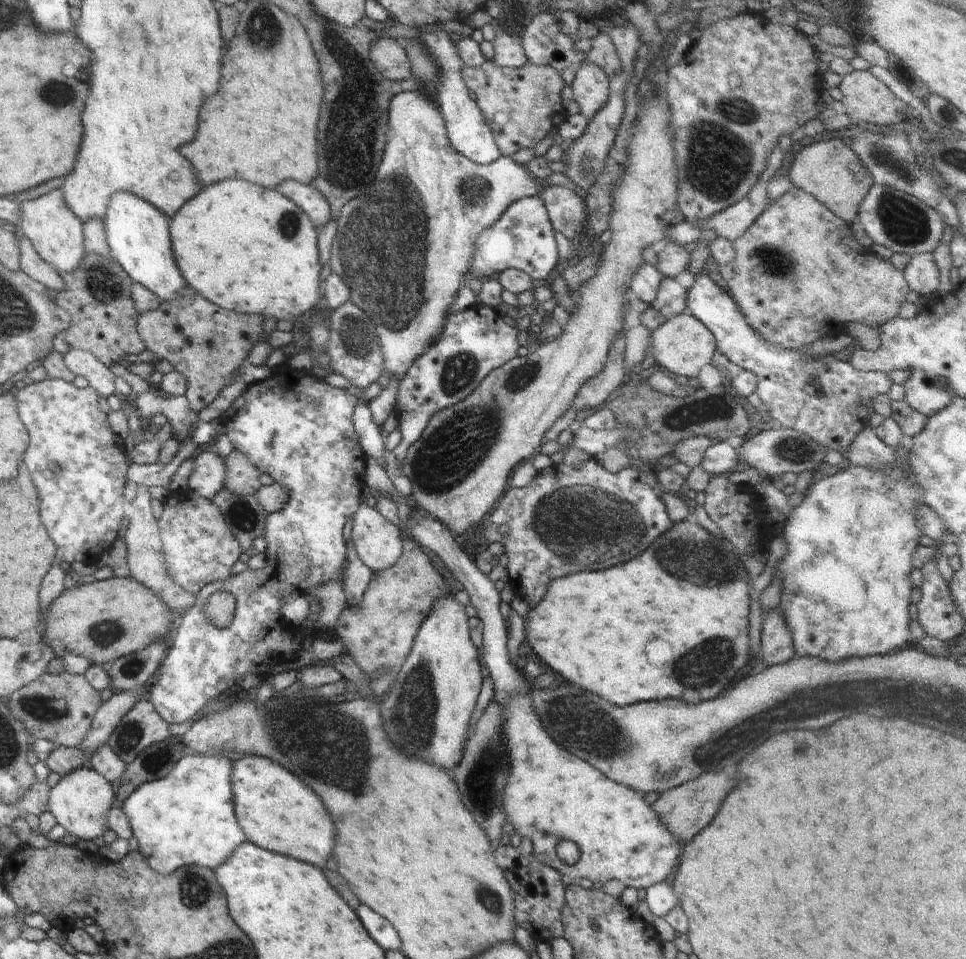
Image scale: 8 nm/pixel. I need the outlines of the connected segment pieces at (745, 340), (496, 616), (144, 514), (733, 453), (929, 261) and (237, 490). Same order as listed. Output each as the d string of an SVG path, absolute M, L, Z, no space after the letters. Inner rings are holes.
M702 272L696 274L694 284L688 288L686 306L712 332L717 352L758 378L756 394L768 406L770 416L780 426L804 433L824 448L846 454L858 432L871 427L868 417L873 412L872 400L892 388L892 380L884 372L860 372L833 354L822 360L806 360L796 349L784 350L770 344L746 322L728 291Z
M420 512L410 513L403 531L416 540L420 548L444 561L453 577L468 592L470 602L482 620L480 658L485 672L492 678L494 698L500 702L504 714L502 734L506 736L512 766L504 790L504 810L507 822L512 824L516 832L516 838L530 838L533 855L538 862L573 880L585 878L602 884L618 880L626 886L642 890L652 884L669 881L678 864L682 845L660 822L658 814L644 800L644 794L608 780L588 762L568 754L550 740L550 736L542 730L540 720L534 718L534 693L524 673L510 661L506 644L508 624L505 608L488 575L482 573L476 567L475 560L460 548L456 536L448 530L447 525L420 516ZM564 840L574 842L580 850L580 857L573 865L566 864L557 855L556 846Z
M135 485L131 493L133 496L131 499L131 512L128 515L126 534L123 537L128 551L127 561L130 577L153 590L154 594L158 598L162 598L166 602L166 606L177 616L179 609L192 608L196 604L196 593L186 592L184 588L180 588L174 582L174 578L170 578L168 572L166 572L164 552L162 552L162 542L159 534L160 530L158 522L150 509L151 497L148 487Z
M717 441L704 452L702 467L711 476L730 474L743 468L738 456L740 454L738 454L737 448L725 441Z
M922 253L912 256L903 270L909 290L920 296L936 293L940 284L940 270L934 260L933 253Z
M234 449L230 455L224 457L226 466L226 480L223 488L238 496L252 495L262 488L260 475L256 464L252 464L242 452Z

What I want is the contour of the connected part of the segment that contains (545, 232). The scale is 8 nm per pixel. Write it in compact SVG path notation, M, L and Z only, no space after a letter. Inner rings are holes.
M534 195L510 204L494 226L482 230L482 234L476 238L476 252L470 262L470 272L485 279L497 276L508 268L516 268L534 280L546 280L559 259L546 207L542 199Z

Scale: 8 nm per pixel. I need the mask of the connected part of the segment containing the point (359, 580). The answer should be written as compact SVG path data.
M352 540L346 543L347 564L343 573L345 608L355 608L363 600L364 591L371 578L371 570L360 560Z

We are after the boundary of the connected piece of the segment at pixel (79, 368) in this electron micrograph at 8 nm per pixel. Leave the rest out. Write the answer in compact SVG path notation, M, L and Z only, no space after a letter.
M69 348L63 354L66 366L75 374L84 376L90 387L102 398L115 394L114 374L96 358L94 354L82 349Z

